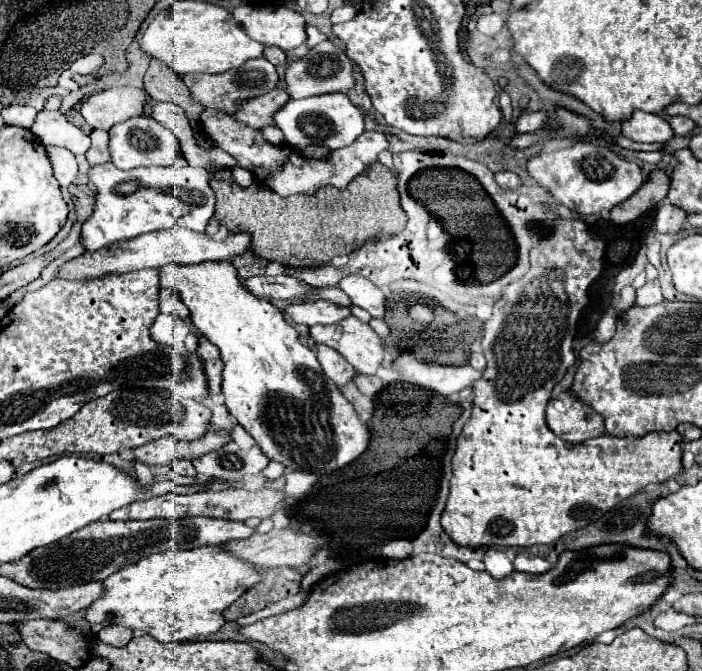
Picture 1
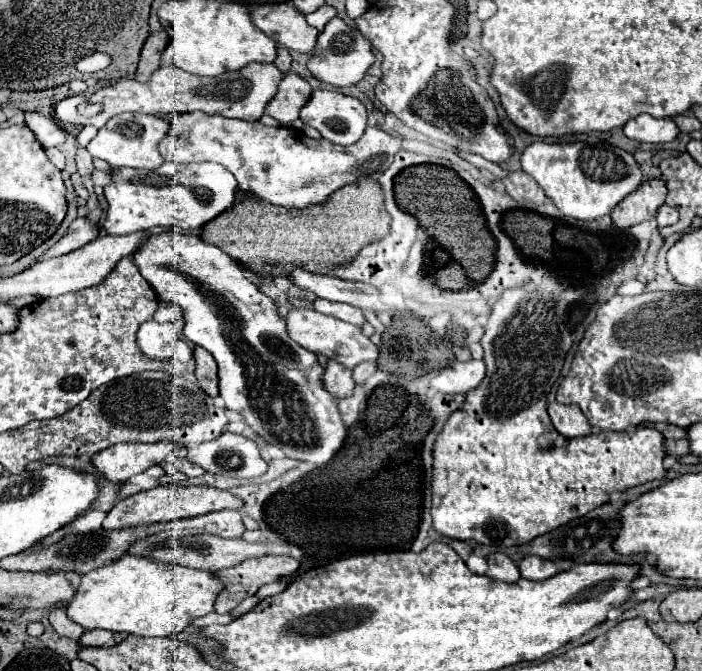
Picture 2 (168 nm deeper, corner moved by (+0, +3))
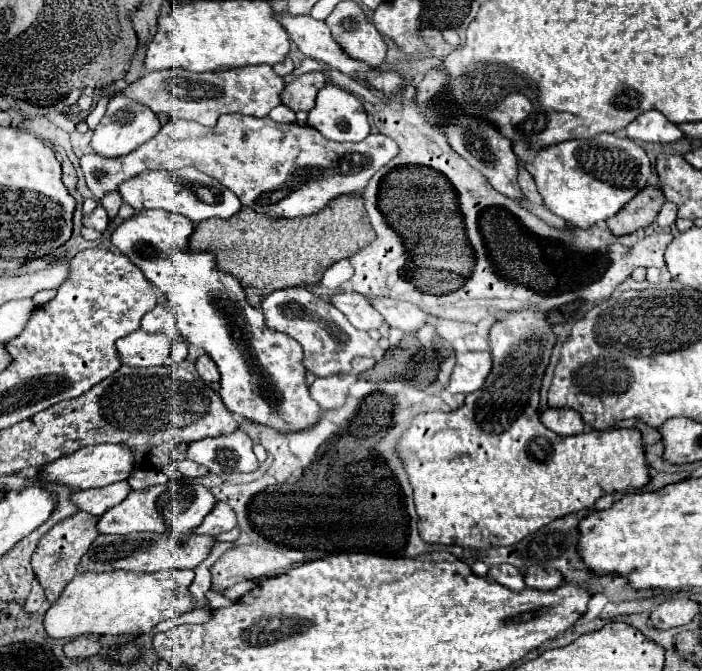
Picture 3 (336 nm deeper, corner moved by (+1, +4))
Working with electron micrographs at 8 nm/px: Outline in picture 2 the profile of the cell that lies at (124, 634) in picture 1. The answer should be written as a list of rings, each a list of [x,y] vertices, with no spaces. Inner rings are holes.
[[[105,629],[85,631],[85,635],[81,635],[81,639],[79,639],[81,647],[111,647],[115,643],[117,643],[115,635],[111,631],[105,631]]]

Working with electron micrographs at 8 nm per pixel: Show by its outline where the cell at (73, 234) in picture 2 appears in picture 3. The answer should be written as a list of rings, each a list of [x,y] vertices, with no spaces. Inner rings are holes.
[[[98,204],[98,206],[94,208],[94,212],[84,214],[84,218],[82,218],[82,226],[86,226],[86,228],[94,228],[96,232],[102,234],[102,232],[108,228],[108,214],[106,214],[106,210]]]

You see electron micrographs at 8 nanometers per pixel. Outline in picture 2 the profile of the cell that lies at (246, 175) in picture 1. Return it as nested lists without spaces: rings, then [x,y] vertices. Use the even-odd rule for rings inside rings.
[[[163,163],[153,171],[117,169],[117,175],[105,187],[109,209],[103,229],[111,235],[127,235],[151,227],[197,229],[233,207],[235,193],[235,177],[217,163]]]

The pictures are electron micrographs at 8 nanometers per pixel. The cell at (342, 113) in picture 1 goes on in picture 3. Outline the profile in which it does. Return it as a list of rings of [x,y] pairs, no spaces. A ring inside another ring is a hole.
[[[324,86],[318,92],[308,126],[334,142],[360,142],[370,134],[368,114],[362,102],[336,86]]]

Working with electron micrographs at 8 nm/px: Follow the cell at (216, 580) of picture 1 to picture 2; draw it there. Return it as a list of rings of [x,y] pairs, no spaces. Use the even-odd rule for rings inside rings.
[[[121,557],[105,567],[93,569],[81,577],[79,589],[67,605],[67,617],[83,629],[107,629],[113,633],[131,633],[141,637],[165,637],[183,631],[193,619],[213,611],[217,593],[223,583],[211,571],[199,571],[179,565],[163,565],[145,557]]]

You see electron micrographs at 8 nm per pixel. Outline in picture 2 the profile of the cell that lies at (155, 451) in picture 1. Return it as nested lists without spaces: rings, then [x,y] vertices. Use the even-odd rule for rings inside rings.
[[[159,441],[153,445],[143,443],[117,443],[91,457],[93,467],[111,483],[125,483],[129,477],[143,473],[147,467],[161,463],[165,455],[171,455],[173,443]]]

